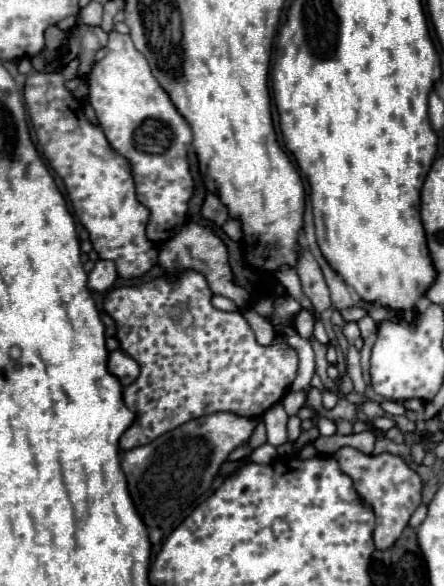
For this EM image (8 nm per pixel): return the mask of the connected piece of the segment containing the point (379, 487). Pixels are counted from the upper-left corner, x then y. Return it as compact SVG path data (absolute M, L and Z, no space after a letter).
M343 446L333 454L333 458L339 462L339 468L343 474L347 474L353 482L353 488L363 504L367 504L375 514L375 548L385 550L389 548L405 530L409 524L411 514L421 504L423 494L423 482L419 474L407 466L407 462L401 456L383 452L383 454L363 454L355 448Z

